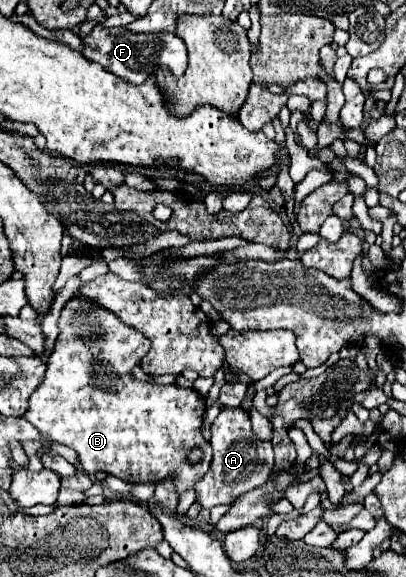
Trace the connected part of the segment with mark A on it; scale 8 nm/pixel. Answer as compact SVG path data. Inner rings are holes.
M225 407L215 417L215 421L211 425L211 433L213 433L213 437L211 437L213 461L211 461L211 467L205 473L205 477L201 477L201 481L197 481L197 485L195 485L197 499L205 509L211 509L211 507L223 505L223 503L233 503L237 497L237 491L235 491L237 483L239 483L239 495L261 487L273 469L271 441L261 441L259 437L255 437L255 433L251 431L249 413L245 413L243 409Z

